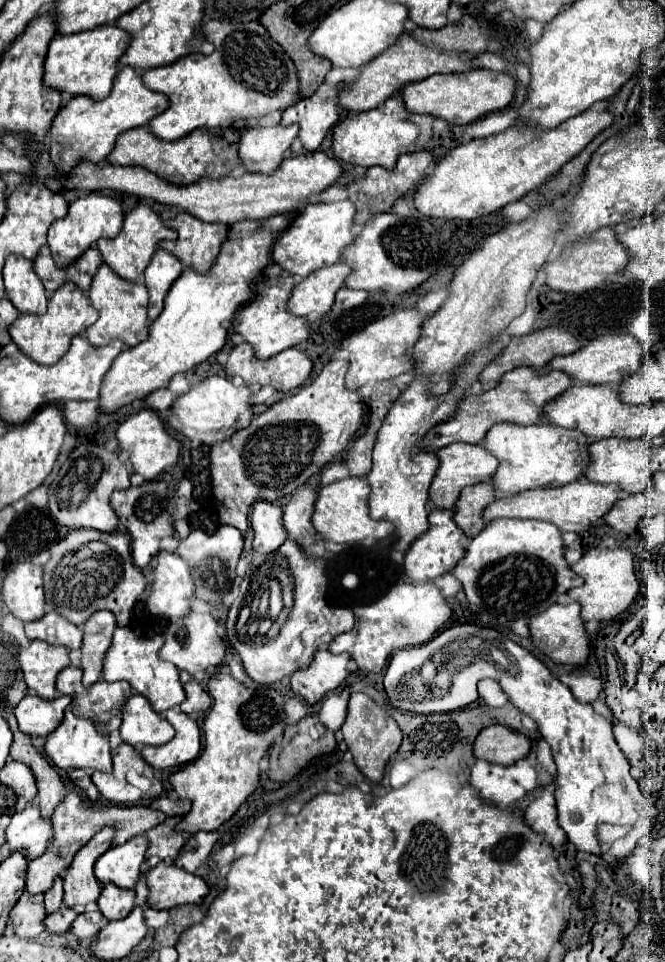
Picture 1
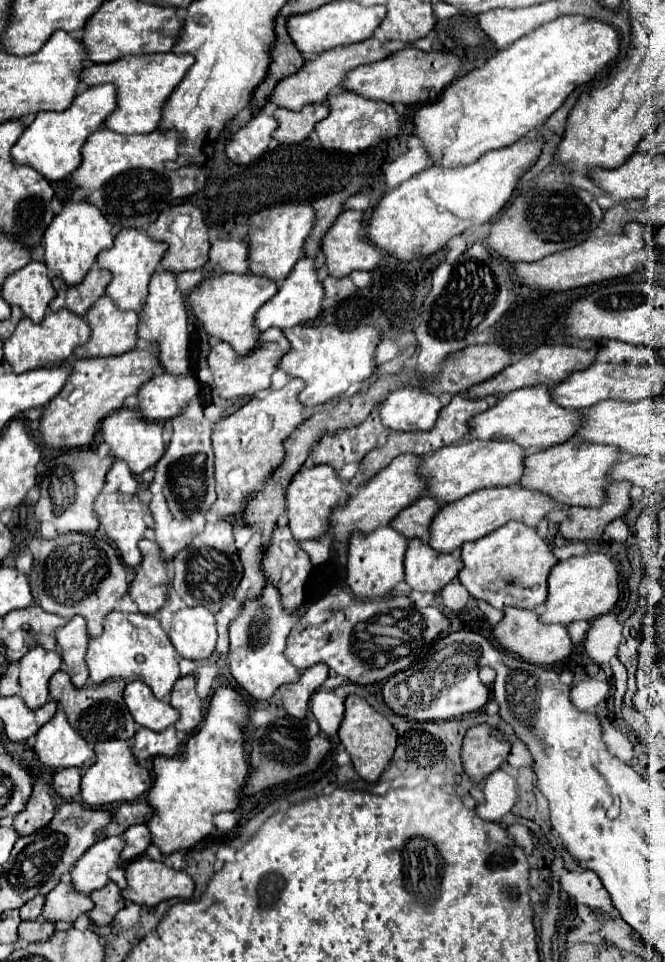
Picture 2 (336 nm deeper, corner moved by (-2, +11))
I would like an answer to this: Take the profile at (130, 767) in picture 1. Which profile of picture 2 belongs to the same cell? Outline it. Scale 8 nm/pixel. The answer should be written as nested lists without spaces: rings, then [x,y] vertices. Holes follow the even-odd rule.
[[[107,740],[103,744],[95,744],[97,762],[87,768],[81,776],[81,800],[89,808],[101,808],[105,804],[113,802],[133,802],[143,796],[143,792],[149,792],[151,788],[151,776],[145,768],[141,768],[125,740]]]

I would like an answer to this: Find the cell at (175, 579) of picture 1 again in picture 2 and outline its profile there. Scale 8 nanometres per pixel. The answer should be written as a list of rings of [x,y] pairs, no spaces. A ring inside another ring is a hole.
[[[143,538],[139,542],[139,550],[143,560],[135,572],[135,580],[129,586],[129,596],[137,604],[139,612],[155,614],[165,604],[171,578],[167,564],[159,560],[159,548],[155,548],[155,542]]]

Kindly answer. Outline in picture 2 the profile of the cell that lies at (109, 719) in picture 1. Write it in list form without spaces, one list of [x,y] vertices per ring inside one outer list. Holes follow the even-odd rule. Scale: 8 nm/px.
[[[55,672],[49,680],[51,700],[63,706],[71,728],[91,746],[95,742],[115,740],[115,738],[129,740],[135,734],[135,720],[123,702],[123,688],[125,688],[125,680],[121,678],[105,680],[103,684],[87,684],[83,688],[75,688],[67,672]]]

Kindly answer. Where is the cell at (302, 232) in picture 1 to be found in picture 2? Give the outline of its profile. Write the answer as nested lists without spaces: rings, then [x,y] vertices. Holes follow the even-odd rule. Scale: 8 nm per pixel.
[[[277,204],[277,206],[267,206],[255,212],[249,218],[249,270],[255,276],[267,276],[269,280],[275,280],[281,284],[295,262],[303,258],[303,244],[307,234],[313,228],[313,208],[311,204]]]

